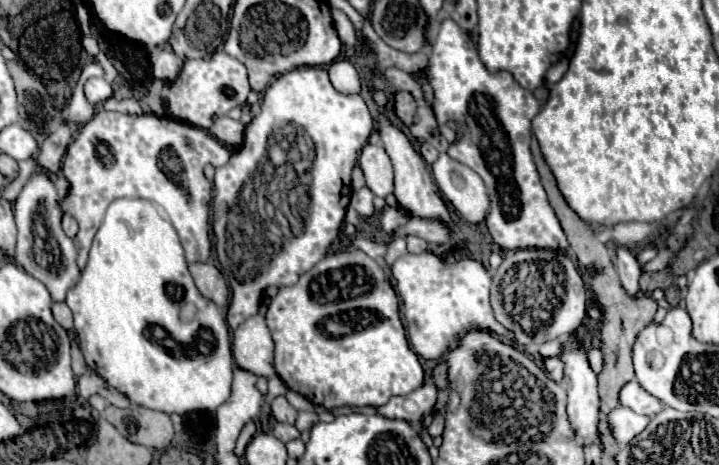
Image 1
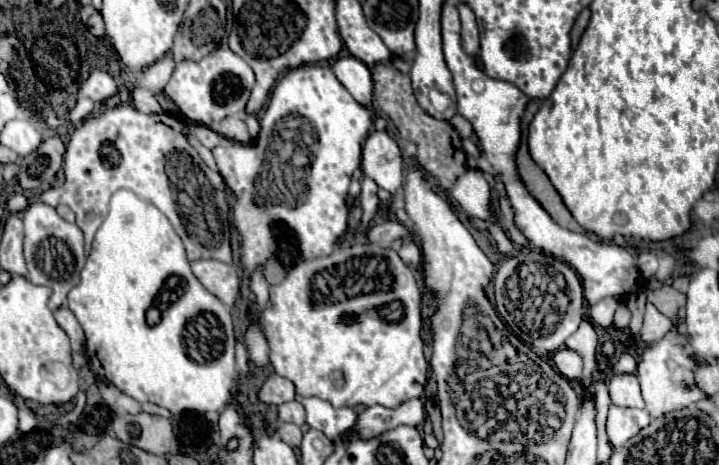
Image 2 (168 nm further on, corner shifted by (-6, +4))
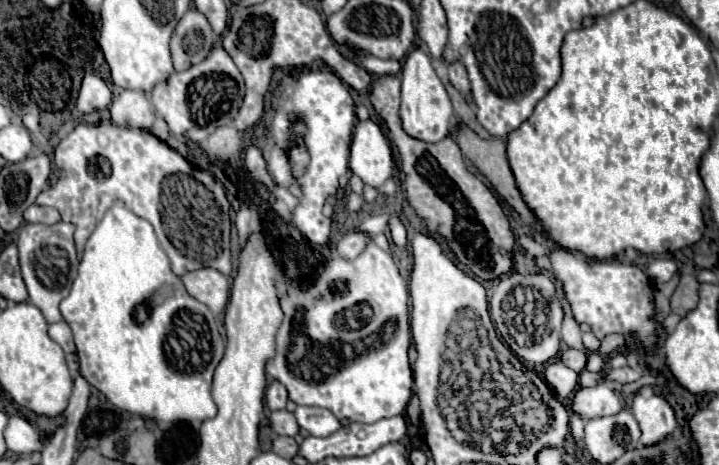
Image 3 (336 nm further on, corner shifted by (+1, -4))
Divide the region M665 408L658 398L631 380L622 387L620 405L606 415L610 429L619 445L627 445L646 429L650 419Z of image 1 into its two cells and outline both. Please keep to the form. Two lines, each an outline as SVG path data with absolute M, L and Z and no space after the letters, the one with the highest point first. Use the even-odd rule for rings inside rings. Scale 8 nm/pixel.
M635 379L622 387L620 405L627 406L634 413L646 415L646 417L656 416L665 408L665 404L662 404L658 398L643 390L640 383Z
M619 405L606 415L610 429L619 445L627 445L646 429L651 417L634 413L631 408Z

